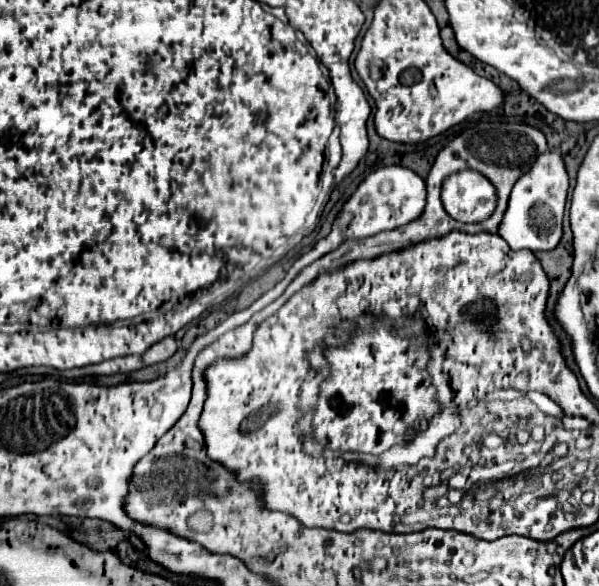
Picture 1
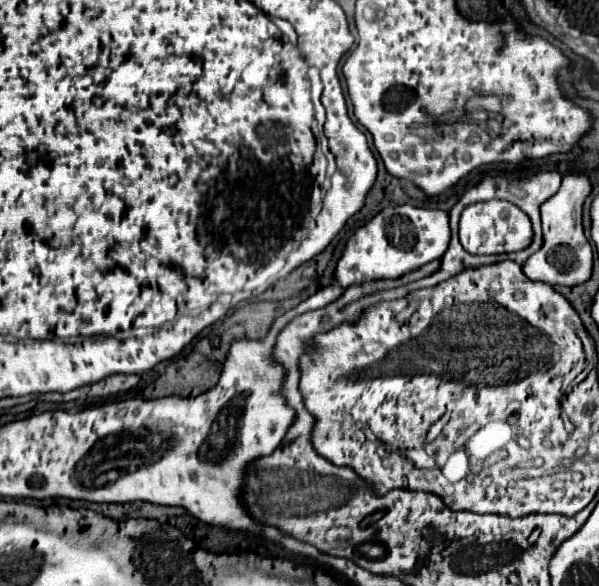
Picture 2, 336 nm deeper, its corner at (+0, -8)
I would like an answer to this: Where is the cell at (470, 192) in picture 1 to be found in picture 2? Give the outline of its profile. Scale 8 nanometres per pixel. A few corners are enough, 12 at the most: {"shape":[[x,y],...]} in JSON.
{"shape":[[507,201],[465,207],[461,245],[501,255],[531,245],[529,217]]}

